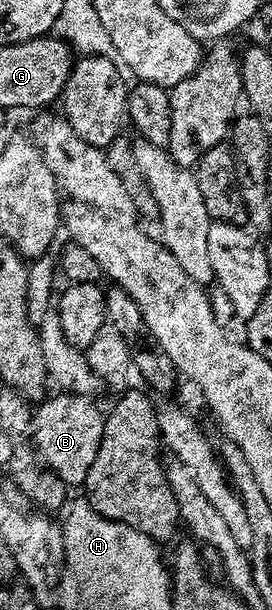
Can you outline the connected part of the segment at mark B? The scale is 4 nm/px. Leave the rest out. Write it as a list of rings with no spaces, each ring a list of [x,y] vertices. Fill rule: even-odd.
[[[60,394],[64,396],[56,396],[45,399],[42,407],[48,411],[48,416],[39,417],[38,427],[34,432],[34,451],[41,461],[47,467],[51,468],[56,475],[64,479],[64,483],[69,486],[80,486],[84,483],[84,474],[86,466],[94,462],[94,458],[100,449],[102,442],[102,434],[104,433],[105,413],[99,412],[94,405],[91,404],[89,397],[84,394]]]

